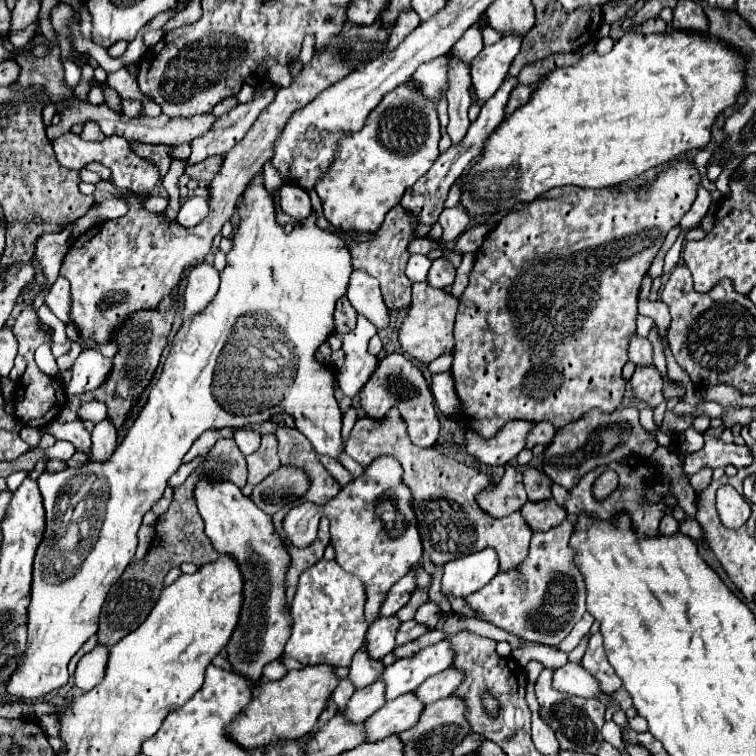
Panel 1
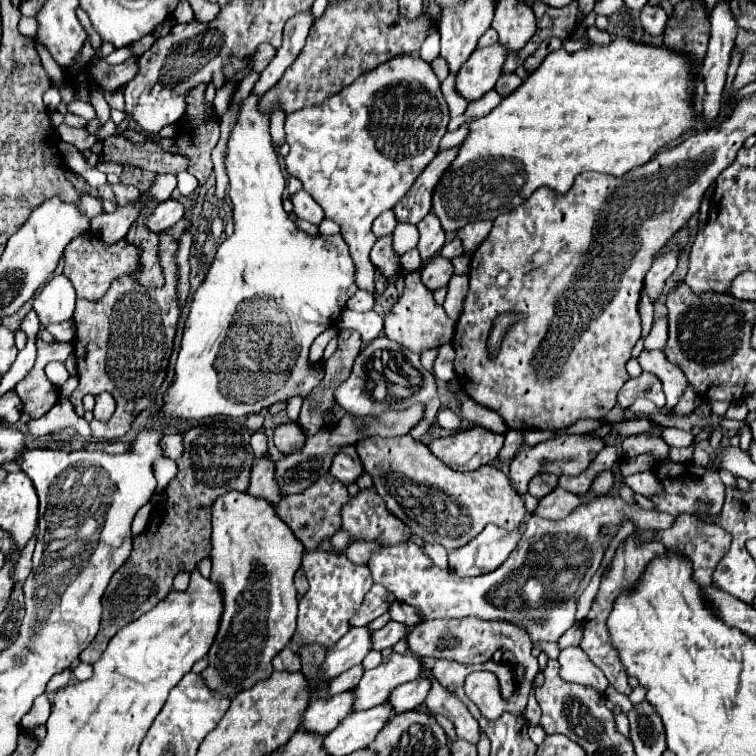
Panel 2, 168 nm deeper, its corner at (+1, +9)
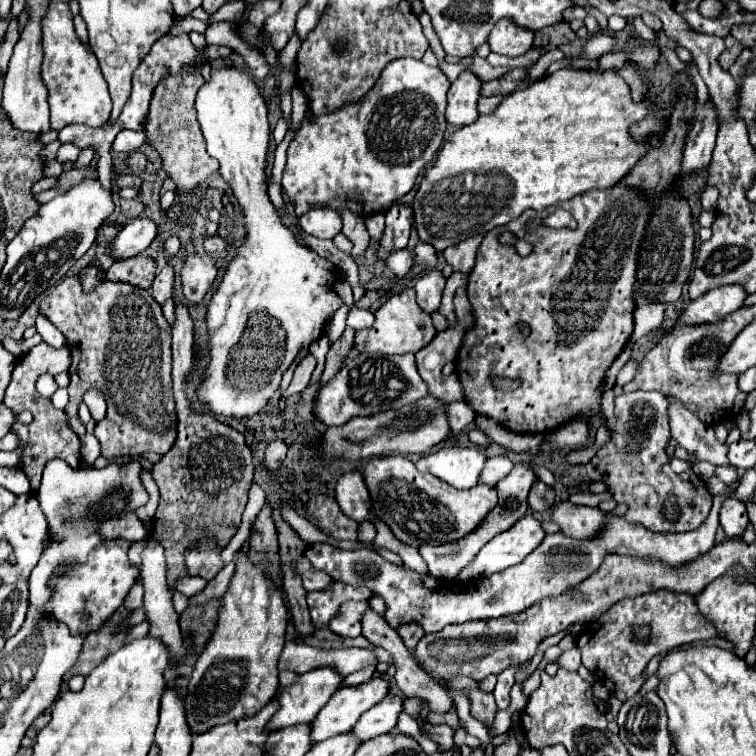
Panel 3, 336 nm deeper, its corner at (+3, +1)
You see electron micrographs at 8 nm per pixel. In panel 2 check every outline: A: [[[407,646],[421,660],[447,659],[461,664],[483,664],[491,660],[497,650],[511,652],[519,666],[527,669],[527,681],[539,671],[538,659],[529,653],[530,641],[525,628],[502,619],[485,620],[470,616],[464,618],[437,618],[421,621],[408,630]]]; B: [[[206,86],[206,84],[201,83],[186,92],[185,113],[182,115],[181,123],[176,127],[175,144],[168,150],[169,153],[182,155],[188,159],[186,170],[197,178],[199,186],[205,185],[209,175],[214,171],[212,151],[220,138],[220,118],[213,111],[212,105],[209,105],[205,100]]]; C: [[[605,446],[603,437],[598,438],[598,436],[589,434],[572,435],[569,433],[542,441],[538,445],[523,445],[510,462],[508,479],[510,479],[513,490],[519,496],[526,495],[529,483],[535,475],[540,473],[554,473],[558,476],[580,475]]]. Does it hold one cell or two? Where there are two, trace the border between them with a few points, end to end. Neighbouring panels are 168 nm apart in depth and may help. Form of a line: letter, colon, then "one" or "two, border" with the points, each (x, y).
A: one
B: one
C: one

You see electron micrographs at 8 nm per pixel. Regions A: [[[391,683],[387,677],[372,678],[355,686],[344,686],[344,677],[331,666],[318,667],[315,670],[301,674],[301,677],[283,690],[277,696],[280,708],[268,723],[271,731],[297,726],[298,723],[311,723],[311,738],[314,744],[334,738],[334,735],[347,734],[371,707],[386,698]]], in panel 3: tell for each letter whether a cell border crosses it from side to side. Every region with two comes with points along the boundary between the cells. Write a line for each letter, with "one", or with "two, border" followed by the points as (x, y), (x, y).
A: two, border (343, 686), (327, 700), (311, 723)

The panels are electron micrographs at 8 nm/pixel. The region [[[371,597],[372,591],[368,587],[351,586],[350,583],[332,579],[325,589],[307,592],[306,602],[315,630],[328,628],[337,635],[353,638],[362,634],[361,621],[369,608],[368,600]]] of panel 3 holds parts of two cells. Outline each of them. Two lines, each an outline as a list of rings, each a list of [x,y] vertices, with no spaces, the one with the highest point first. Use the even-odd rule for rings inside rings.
[[[332,579],[323,590],[307,592],[306,602],[310,619],[315,630],[328,628],[328,624],[337,616],[339,608],[346,601],[363,601],[372,597],[372,591],[364,586],[351,586],[350,583]]]
[[[368,600],[346,601],[339,608],[337,616],[328,624],[328,629],[342,637],[357,637],[362,634],[361,621],[369,608]]]

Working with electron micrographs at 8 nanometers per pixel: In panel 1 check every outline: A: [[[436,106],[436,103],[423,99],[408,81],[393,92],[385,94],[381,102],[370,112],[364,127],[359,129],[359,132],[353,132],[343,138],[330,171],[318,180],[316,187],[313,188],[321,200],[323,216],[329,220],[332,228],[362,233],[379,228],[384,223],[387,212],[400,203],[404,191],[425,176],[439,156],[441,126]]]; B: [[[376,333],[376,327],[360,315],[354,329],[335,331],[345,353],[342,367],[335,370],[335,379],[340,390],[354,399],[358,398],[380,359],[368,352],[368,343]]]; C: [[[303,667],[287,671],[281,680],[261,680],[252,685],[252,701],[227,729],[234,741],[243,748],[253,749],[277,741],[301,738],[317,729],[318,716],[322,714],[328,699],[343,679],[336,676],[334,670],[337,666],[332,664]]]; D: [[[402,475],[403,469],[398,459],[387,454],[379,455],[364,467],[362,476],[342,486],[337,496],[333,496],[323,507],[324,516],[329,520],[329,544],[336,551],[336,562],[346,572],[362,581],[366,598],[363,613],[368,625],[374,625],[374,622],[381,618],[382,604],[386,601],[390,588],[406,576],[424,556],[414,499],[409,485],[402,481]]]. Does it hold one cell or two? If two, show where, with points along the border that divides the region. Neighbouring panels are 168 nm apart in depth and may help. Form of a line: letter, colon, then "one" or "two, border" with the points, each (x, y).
A: one
B: one
C: one
D: one

